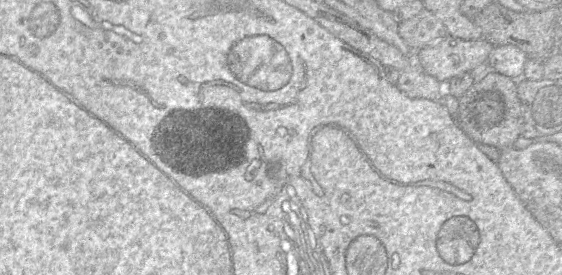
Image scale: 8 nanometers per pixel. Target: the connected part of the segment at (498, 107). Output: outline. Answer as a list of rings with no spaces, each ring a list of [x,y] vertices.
[[[491,71],[458,99],[457,123],[475,143],[493,146],[499,150],[513,148],[525,123],[517,94],[517,80]]]

